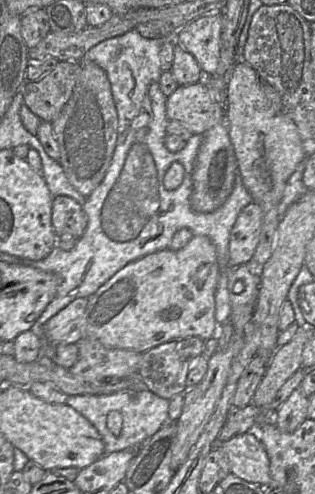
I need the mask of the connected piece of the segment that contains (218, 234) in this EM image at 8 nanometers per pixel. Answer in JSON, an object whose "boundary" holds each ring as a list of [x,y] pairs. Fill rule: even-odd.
{"boundary":[[[133,29],[123,35],[100,42],[85,54],[86,60],[96,63],[106,72],[111,84],[118,114],[118,138],[111,164],[104,179],[86,199],[83,209],[87,216],[88,224],[84,234],[77,239],[75,247],[72,250],[64,251],[56,245],[51,253],[42,260],[33,261],[22,258],[19,261],[20,265],[51,272],[59,278],[56,295],[37,320],[38,326],[43,327],[53,316],[74,300],[88,298],[93,295],[127,264],[149,254],[169,249],[174,234],[182,228],[191,230],[193,236],[206,236],[214,244],[220,268],[215,292],[215,318],[218,324],[223,324],[229,320],[231,315],[228,290],[231,269],[229,267],[228,250],[230,233],[242,209],[252,203],[253,199],[245,188],[238,170],[233,190],[221,207],[210,213],[198,213],[192,210],[190,205],[190,197],[193,190],[192,173],[203,136],[193,135],[187,141],[185,148],[176,153],[170,152],[165,146],[166,127],[169,122],[166,114],[166,101],[168,97],[163,94],[160,87],[160,78],[163,71],[160,67],[159,53],[167,39],[173,38],[159,37],[148,39]],[[175,161],[184,166],[184,180],[177,189],[169,191],[164,186],[164,176],[170,165]]]}

